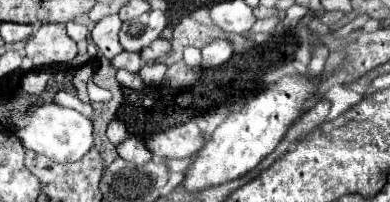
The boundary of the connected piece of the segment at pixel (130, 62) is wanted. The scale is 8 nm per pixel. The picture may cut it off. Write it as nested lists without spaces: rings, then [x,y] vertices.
[[[122,52],[116,58],[112,58],[114,68],[126,68],[128,72],[138,72],[142,68],[142,60],[136,52]]]

